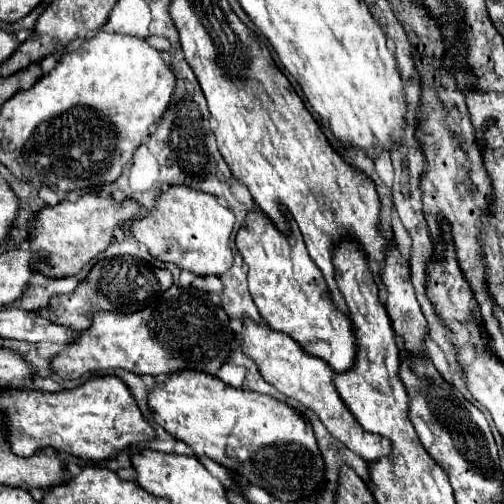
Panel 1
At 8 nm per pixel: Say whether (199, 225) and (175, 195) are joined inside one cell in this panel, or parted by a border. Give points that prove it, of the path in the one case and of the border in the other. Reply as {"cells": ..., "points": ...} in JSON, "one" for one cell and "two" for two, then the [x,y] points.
{"cells":"one","points":[[200,208]]}

